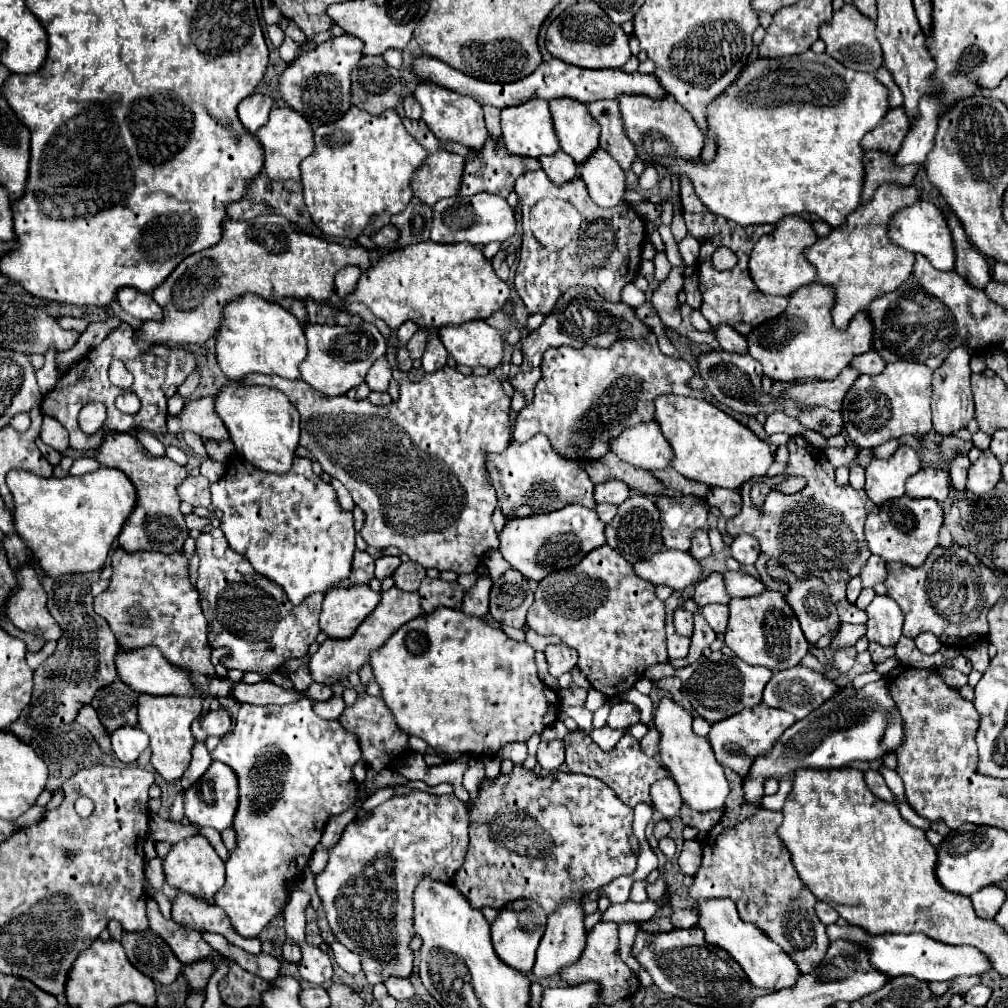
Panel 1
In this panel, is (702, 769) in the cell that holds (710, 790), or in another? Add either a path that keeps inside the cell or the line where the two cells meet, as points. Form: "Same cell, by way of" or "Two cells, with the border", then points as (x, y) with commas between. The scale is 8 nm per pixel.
Same cell, by way of (703, 780)

